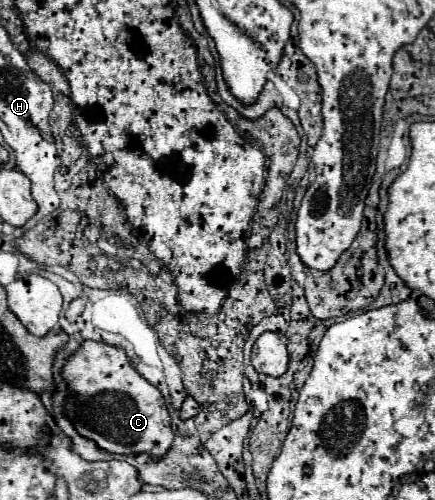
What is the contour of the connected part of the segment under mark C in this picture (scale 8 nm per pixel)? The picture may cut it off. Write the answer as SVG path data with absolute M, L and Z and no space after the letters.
M84 340L66 360L62 378L70 392L64 400L62 414L72 420L80 436L96 442L100 450L124 456L146 454L150 460L160 460L172 448L174 432L164 396L130 366L122 348Z

